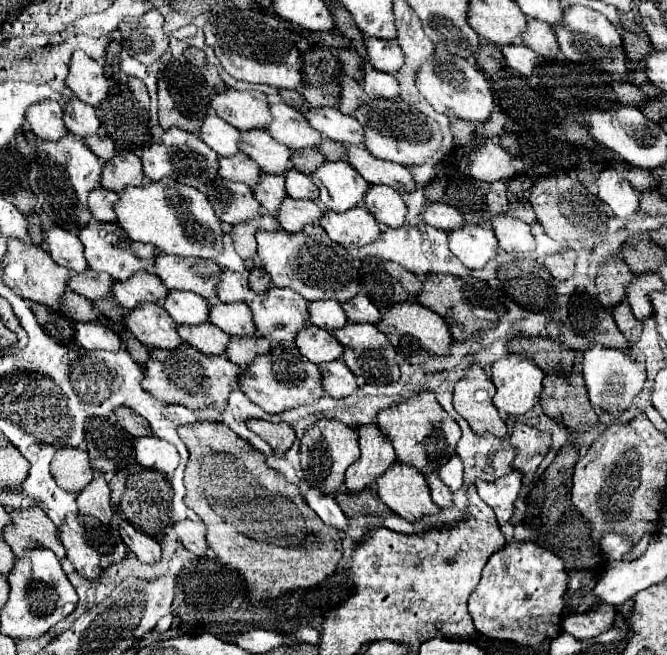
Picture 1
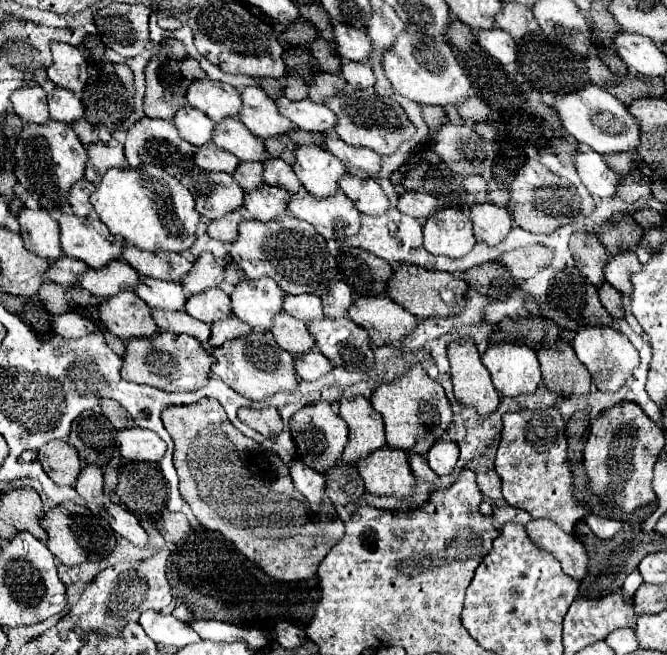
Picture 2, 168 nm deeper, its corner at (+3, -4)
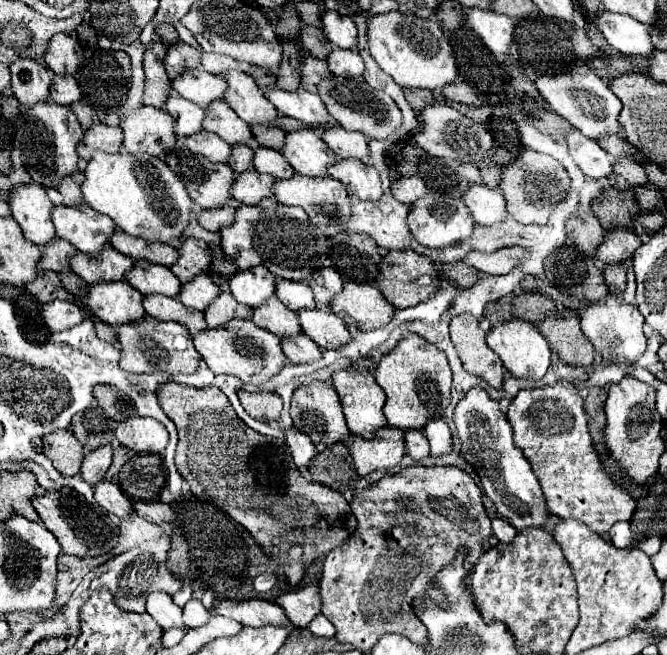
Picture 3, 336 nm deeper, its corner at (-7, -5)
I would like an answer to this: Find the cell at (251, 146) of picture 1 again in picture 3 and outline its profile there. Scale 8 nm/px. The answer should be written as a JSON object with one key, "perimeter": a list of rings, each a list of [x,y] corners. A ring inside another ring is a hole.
{"perimeter":[[[214,101],[208,109],[206,109],[206,119],[204,119],[204,129],[210,133],[216,133],[218,137],[222,137],[226,143],[234,145],[234,143],[254,143],[252,131],[248,127],[246,121],[242,121],[230,107],[226,101]]]}

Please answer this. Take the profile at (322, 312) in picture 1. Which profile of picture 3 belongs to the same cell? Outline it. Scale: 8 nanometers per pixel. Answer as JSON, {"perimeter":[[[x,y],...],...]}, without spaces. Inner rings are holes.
{"perimeter":[[[276,277],[276,297],[292,311],[314,309],[314,295],[306,283],[290,283]]]}

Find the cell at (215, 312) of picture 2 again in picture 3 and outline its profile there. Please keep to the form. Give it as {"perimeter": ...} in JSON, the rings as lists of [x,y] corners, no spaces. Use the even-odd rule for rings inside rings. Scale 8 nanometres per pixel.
{"perimeter":[[[198,275],[198,279],[192,279],[190,283],[182,285],[182,291],[178,297],[186,307],[204,311],[210,305],[210,301],[216,299],[218,295],[220,295],[220,289],[218,285],[214,285],[210,275]]]}

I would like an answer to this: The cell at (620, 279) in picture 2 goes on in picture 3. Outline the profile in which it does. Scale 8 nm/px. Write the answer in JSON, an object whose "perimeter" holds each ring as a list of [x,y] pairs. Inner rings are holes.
{"perimeter":[[[614,227],[604,231],[604,241],[596,247],[596,259],[604,259],[604,263],[622,263],[632,259],[638,245],[642,245],[642,241],[632,229]]]}

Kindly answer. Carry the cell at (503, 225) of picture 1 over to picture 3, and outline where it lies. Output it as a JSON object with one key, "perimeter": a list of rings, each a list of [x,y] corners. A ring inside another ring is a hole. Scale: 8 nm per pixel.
{"perimeter":[[[472,183],[462,199],[480,225],[492,225],[508,215],[500,189],[488,189],[484,183]]]}

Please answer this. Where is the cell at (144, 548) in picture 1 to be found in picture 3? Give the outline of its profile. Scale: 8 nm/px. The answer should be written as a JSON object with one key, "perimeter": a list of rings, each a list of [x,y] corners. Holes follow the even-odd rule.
{"perimeter":[[[102,479],[102,483],[96,483],[94,485],[94,499],[98,505],[102,505],[106,511],[114,513],[120,519],[126,519],[132,515],[132,503],[120,491],[120,487],[112,481]]]}

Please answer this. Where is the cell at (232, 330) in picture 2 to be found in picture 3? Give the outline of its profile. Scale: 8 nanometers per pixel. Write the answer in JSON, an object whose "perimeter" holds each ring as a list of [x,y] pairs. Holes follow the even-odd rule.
{"perimeter":[[[220,281],[218,287],[220,287],[222,293],[218,295],[218,299],[214,299],[214,303],[210,303],[210,307],[206,307],[206,313],[204,313],[204,319],[206,319],[208,327],[222,327],[230,319],[250,319],[252,309],[242,305],[242,303],[238,303],[230,295],[228,283]]]}

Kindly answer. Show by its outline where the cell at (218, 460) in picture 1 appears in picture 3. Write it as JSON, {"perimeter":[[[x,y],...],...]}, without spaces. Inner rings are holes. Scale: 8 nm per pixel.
{"perimeter":[[[164,383],[156,391],[158,403],[164,413],[174,421],[178,429],[176,467],[182,477],[190,483],[196,497],[210,499],[216,507],[226,511],[234,521],[250,531],[266,553],[286,553],[292,545],[304,547],[304,565],[308,567],[316,557],[326,555],[334,547],[342,545],[348,535],[356,529],[354,513],[342,493],[308,481],[298,467],[294,467],[292,455],[282,441],[258,435],[242,419],[238,419],[230,401],[218,387],[186,387],[180,383]]]}

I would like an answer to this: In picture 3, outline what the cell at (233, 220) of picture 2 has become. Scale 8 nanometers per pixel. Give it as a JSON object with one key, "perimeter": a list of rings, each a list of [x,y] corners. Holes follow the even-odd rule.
{"perimeter":[[[214,207],[210,211],[200,211],[198,213],[198,223],[206,227],[208,231],[220,231],[222,227],[230,225],[234,221],[234,207]]]}

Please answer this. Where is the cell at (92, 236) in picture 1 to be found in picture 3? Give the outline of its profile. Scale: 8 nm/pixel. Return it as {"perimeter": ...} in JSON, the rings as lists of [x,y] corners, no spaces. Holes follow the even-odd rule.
{"perimeter":[[[86,203],[78,207],[56,205],[52,211],[52,223],[56,227],[56,235],[70,241],[82,253],[100,251],[116,231],[110,217],[96,213]]]}

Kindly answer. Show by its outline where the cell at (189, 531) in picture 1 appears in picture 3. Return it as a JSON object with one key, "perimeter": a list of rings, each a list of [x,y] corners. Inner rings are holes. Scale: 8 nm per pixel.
{"perimeter":[[[134,501],[132,507],[134,507],[134,515],[140,515],[140,517],[144,517],[148,521],[154,521],[157,524],[164,522],[174,524],[176,520],[176,513],[174,513],[171,506],[160,501],[154,501],[154,503]]]}

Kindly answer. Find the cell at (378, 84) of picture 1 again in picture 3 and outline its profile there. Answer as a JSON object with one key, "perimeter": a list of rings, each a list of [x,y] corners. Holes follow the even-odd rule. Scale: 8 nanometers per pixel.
{"perimeter":[[[332,49],[326,57],[328,69],[338,75],[338,77],[354,77],[362,79],[364,73],[364,61],[358,51],[342,51],[342,49]]]}

